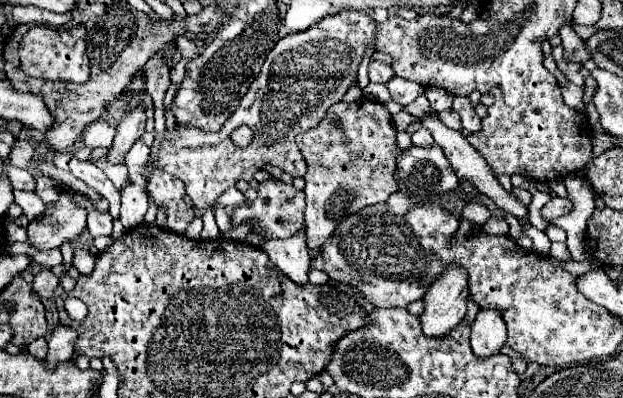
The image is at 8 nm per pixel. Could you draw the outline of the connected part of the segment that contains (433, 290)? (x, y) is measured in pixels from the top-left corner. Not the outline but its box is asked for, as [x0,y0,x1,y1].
[421,264,469,336]

